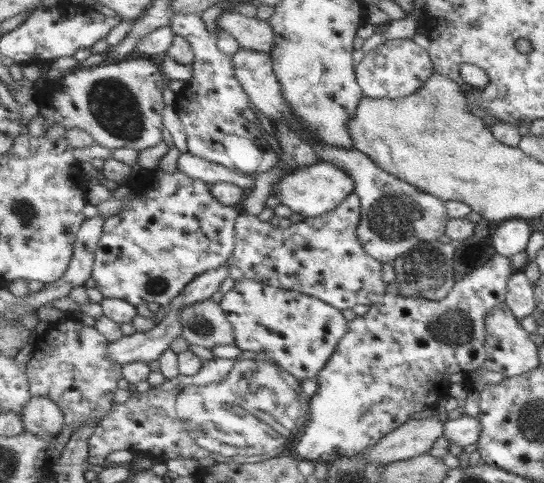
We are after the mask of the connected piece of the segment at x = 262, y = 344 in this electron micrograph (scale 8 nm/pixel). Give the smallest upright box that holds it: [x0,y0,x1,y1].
[221,276,350,381]

